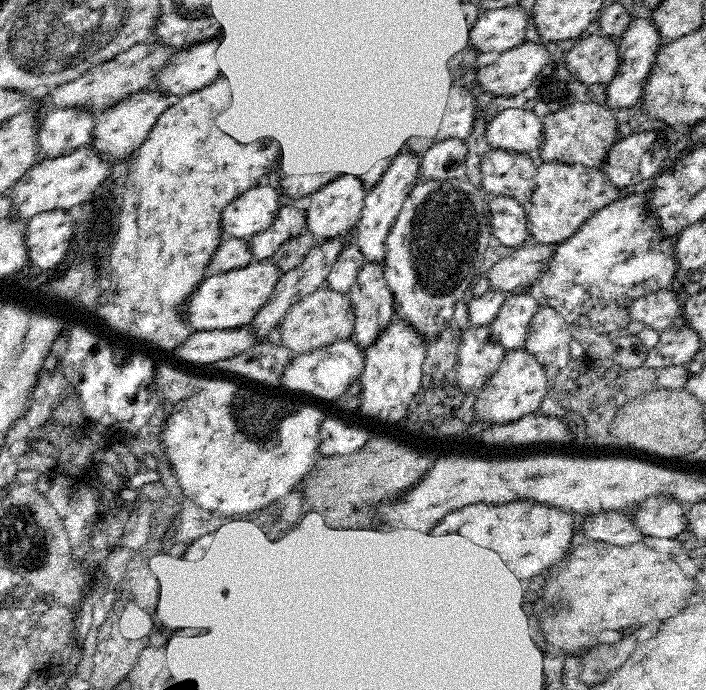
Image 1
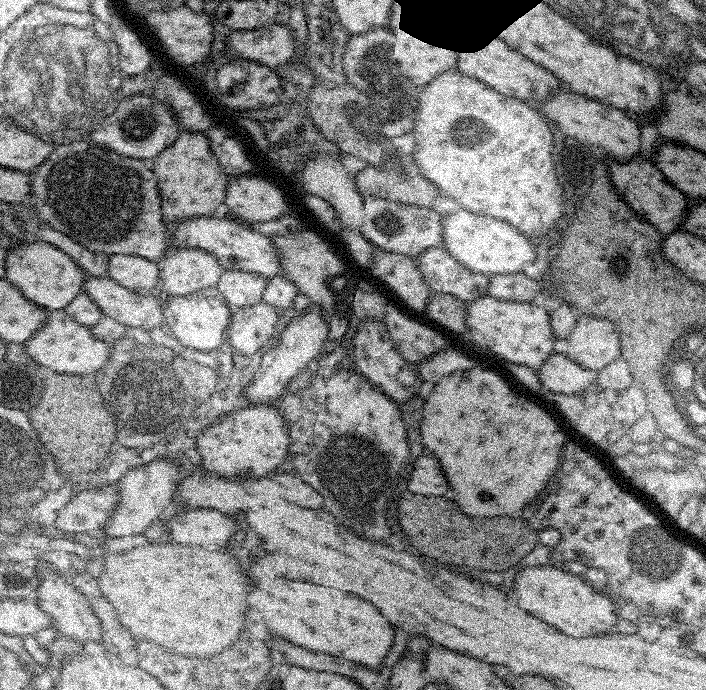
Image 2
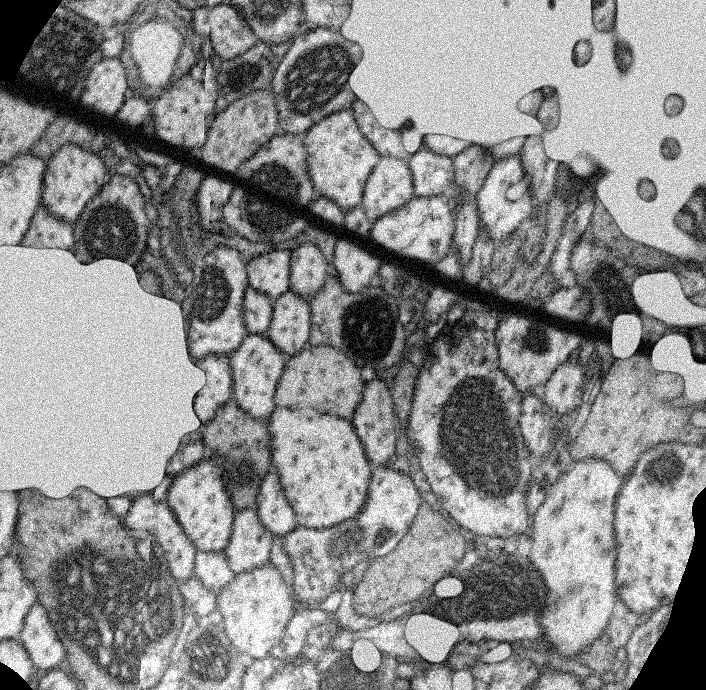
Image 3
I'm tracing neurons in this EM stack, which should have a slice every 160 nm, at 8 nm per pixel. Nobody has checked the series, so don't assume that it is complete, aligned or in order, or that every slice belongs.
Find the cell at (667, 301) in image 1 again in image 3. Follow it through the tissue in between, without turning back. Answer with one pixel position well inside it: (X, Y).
(433, 173)

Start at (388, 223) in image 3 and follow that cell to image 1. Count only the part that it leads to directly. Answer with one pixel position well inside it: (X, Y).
(517, 389)

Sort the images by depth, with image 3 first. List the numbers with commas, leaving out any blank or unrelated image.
3, 2, 1

